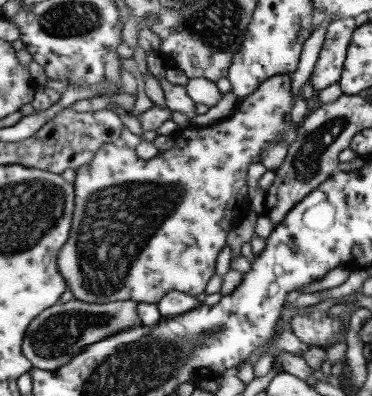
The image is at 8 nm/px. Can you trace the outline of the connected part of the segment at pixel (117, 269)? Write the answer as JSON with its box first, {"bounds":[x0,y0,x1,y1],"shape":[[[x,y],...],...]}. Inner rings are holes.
{"bounds":[60,75,296,305],"shape":[[[290,75],[286,77],[272,77],[268,81],[264,81],[252,95],[246,95],[246,99],[240,99],[238,109],[228,117],[222,119],[220,123],[212,125],[212,127],[188,127],[188,129],[180,129],[174,135],[174,149],[166,151],[166,153],[158,153],[154,159],[144,161],[140,157],[136,157],[136,151],[126,147],[126,145],[104,145],[98,155],[94,155],[90,165],[84,165],[76,171],[76,185],[78,185],[78,209],[74,213],[74,239],[70,239],[70,243],[66,243],[66,251],[62,251],[62,259],[60,259],[60,269],[62,275],[66,277],[70,291],[76,299],[86,301],[86,303],[96,303],[96,305],[104,305],[104,303],[114,303],[114,301],[138,301],[138,303],[162,303],[162,299],[166,295],[170,295],[170,291],[182,291],[188,293],[192,297],[200,295],[206,291],[208,281],[214,277],[214,273],[218,273],[218,257],[220,253],[226,249],[226,237],[228,233],[238,227],[244,217],[250,213],[250,199],[248,199],[248,187],[246,187],[246,177],[248,177],[248,167],[252,163],[258,163],[260,157],[264,155],[266,145],[292,145],[296,139],[296,125],[290,121],[290,109],[292,109],[292,95],[290,95]]]}

